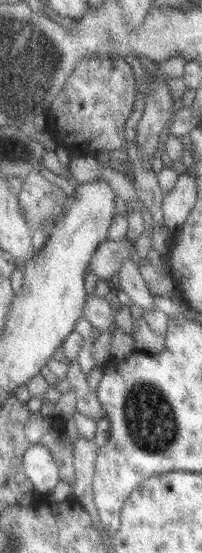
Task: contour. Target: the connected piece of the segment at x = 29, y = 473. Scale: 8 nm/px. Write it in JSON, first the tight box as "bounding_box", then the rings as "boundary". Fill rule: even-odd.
{"bounding_box":[21,443,60,495],"boundary":[[[39,443],[29,446],[23,452],[21,463],[27,481],[33,486],[34,495],[49,494],[53,490],[53,487],[55,487],[55,483],[60,479],[58,476],[58,467],[54,464],[52,454]]]}

